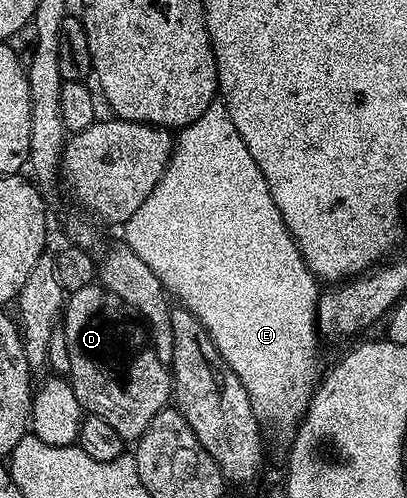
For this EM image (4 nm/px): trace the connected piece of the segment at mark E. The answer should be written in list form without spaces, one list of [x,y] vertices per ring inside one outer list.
[[[222,100],[212,101],[201,119],[178,130],[171,158],[157,187],[122,225],[121,233],[122,240],[145,262],[145,267],[161,279],[168,294],[201,319],[217,351],[241,379],[260,422],[268,421],[275,429],[294,430],[321,380],[321,368],[315,358],[315,307],[320,290],[315,289],[314,280],[303,281],[303,273],[308,272],[305,259],[291,238],[281,211],[277,211],[277,203],[273,203],[261,167],[253,163],[253,155],[249,155],[245,139],[237,135],[237,127],[233,127]]]

